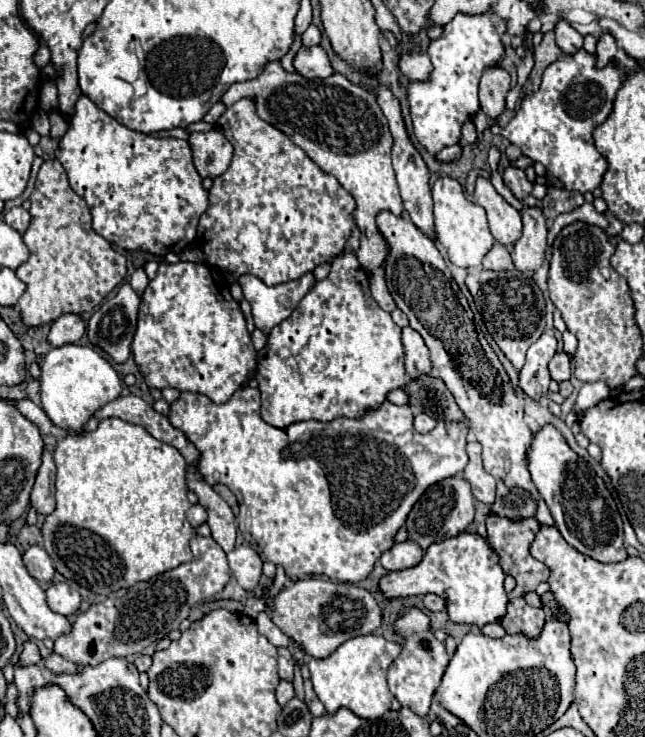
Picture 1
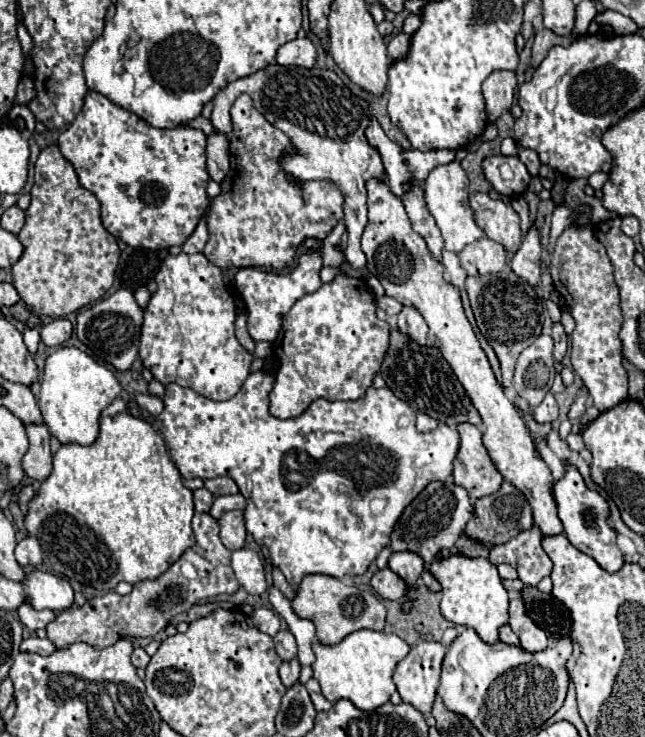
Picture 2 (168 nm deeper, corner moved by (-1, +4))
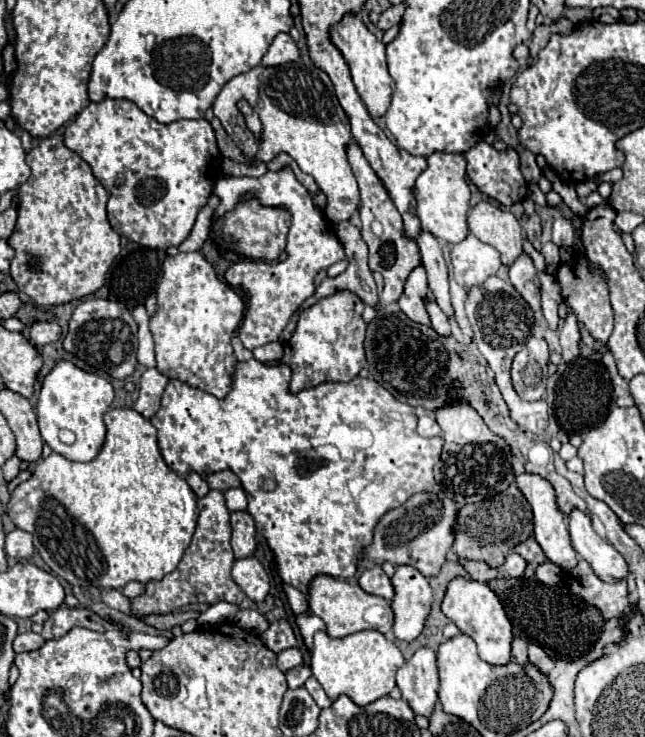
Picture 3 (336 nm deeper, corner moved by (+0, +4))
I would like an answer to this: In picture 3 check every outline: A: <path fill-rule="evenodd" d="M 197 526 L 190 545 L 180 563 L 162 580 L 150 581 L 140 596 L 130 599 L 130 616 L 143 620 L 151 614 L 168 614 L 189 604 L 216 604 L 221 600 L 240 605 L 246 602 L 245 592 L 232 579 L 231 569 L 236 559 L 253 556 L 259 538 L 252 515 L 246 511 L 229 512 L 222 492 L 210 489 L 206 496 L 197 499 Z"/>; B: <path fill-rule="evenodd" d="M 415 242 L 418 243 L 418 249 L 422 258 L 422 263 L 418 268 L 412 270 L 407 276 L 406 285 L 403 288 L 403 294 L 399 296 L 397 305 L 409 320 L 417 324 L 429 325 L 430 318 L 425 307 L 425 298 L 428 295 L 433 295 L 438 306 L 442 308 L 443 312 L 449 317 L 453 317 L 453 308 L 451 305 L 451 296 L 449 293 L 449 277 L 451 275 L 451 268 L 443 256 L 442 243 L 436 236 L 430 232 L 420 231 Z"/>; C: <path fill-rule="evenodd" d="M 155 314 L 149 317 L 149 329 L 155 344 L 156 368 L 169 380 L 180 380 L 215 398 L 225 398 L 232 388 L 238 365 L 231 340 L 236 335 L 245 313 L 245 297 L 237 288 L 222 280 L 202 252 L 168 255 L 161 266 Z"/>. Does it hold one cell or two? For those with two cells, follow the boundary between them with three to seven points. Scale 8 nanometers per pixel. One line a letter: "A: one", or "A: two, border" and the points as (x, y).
A: two, border (231, 513), (229, 515), (229, 544), (236, 558)
B: two, border (421, 264), (426, 272), (427, 288), (431, 294)
C: one

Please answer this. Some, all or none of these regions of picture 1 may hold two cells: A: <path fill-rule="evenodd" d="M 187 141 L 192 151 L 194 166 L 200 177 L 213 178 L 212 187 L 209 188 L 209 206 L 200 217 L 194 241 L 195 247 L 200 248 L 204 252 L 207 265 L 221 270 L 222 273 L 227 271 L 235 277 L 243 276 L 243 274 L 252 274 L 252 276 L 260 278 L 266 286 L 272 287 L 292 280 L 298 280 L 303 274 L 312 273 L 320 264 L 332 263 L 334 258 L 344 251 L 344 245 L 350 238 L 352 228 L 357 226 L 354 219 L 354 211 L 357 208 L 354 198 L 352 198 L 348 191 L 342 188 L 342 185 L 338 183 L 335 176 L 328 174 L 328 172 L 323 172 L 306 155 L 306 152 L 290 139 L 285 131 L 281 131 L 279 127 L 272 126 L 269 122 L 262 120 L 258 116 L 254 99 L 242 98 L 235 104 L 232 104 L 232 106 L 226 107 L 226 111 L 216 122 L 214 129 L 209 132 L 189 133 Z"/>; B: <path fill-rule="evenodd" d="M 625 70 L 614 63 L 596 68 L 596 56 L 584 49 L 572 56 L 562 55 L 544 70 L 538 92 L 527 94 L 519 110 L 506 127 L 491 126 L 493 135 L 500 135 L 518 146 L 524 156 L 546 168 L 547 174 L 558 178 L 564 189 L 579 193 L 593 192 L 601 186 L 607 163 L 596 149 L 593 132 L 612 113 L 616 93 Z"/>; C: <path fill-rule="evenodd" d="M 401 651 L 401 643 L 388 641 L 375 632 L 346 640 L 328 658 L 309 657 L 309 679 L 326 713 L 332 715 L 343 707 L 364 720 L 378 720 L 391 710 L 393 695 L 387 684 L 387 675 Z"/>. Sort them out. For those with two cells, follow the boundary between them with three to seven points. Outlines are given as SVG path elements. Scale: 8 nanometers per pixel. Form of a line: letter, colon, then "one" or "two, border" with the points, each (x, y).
A: two, border (214, 129), (217, 129), (225, 137), (233, 147), (233, 150), (229, 165), (213, 178)
B: one
C: one

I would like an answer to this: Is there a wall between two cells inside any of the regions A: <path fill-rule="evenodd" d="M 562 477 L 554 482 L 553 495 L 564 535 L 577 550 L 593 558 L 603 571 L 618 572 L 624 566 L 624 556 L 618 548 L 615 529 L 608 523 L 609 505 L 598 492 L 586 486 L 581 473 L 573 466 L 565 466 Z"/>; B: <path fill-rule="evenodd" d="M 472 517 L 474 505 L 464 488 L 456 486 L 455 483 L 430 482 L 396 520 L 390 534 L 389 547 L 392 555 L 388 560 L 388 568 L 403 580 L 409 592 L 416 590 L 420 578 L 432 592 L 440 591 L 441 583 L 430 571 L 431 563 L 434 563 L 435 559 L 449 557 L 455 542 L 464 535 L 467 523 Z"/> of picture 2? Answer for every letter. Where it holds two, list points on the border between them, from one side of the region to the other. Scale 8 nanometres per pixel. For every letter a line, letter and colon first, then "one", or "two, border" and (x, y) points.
A: one
B: two, border (392, 553), (406, 550), (417, 554), (423, 563), (422, 577)

